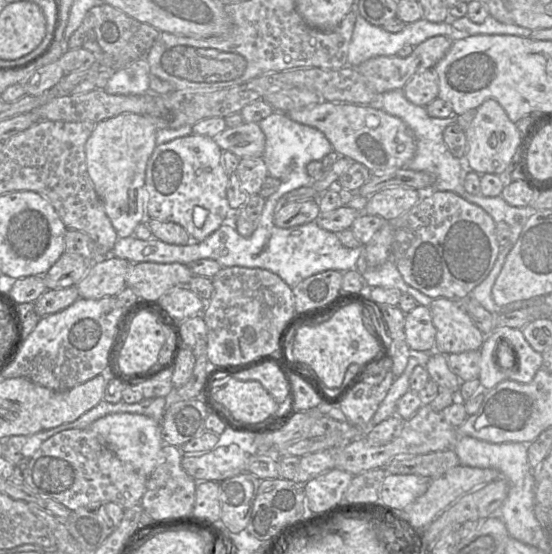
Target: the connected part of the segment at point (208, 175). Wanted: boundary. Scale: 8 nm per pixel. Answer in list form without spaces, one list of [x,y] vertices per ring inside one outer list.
[[[191,134],[157,145],[145,176],[146,219],[181,225],[192,241],[201,242],[232,220],[227,200],[229,175],[222,164],[223,150],[213,138]]]

